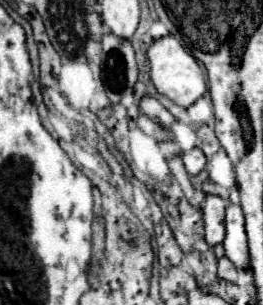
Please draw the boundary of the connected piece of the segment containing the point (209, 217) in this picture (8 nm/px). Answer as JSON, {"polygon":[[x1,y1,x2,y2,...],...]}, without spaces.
{"polygon":[[207,195,203,205,203,221,205,221,205,239,211,247,223,243,225,239,225,209,227,201,217,195]]}

